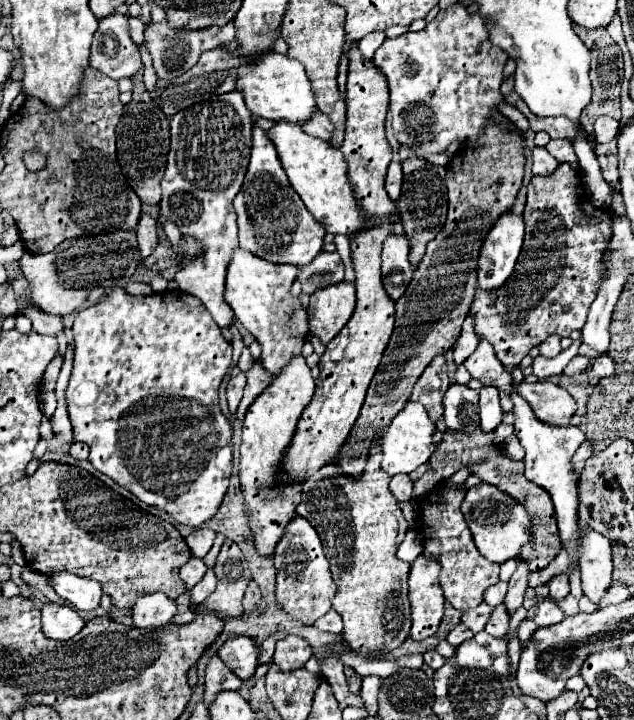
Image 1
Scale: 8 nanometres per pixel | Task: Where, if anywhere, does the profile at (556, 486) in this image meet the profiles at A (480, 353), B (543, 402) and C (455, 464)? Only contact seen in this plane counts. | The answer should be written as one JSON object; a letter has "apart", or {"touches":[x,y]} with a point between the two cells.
{"A":{"touches":[510,392]},"B":{"touches":[533,411]},"C":{"touches":[549,497]}}

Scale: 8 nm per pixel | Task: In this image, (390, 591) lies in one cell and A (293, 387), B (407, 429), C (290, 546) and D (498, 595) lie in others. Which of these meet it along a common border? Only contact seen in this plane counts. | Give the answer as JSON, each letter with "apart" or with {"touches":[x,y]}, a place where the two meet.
{"A":{"touches":[300,499]},"B":{"touches":[381,459]},"C":{"touches":[324,554]},"D":"apart"}

